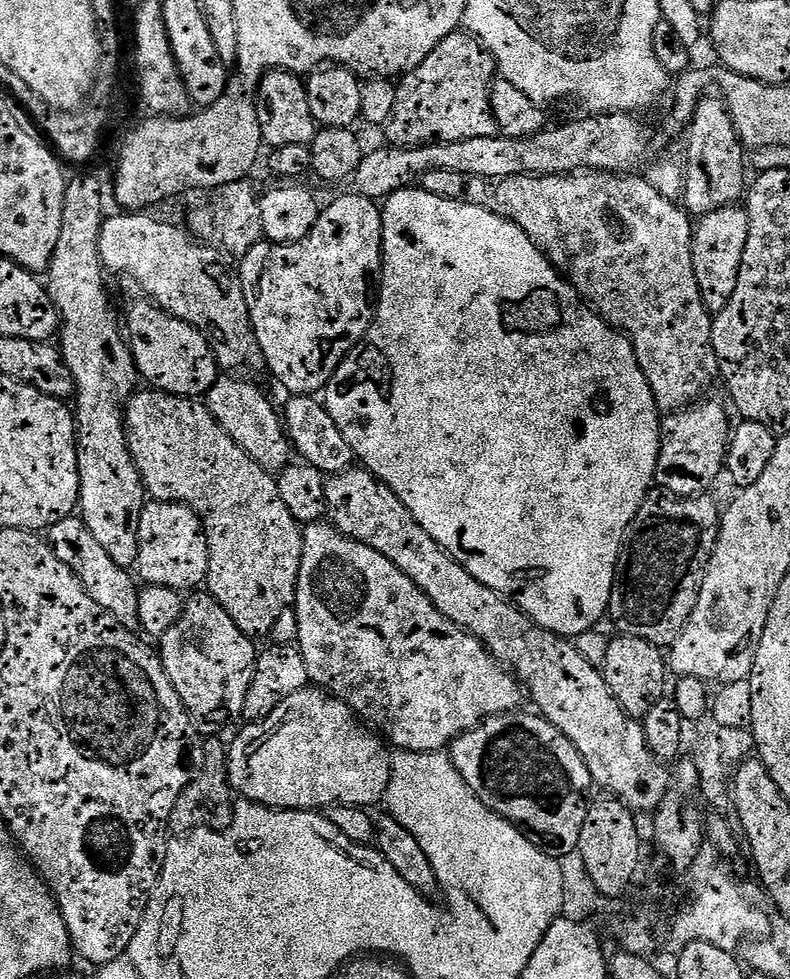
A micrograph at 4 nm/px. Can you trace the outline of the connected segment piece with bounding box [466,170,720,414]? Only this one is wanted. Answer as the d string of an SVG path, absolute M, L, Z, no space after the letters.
M585 170L583 172L574 172L567 176L511 176L505 180L494 180L489 181L486 178L478 178L477 176L471 177L466 184L466 200L467 203L473 204L474 206L482 206L486 210L490 210L494 214L498 214L502 218L506 218L510 222L514 222L527 236L530 238L530 242L534 242L534 246L541 252L544 257L552 264L553 268L557 272L563 274L568 283L580 293L581 297L594 309L596 315L602 319L608 321L613 328L621 331L627 336L628 341L634 346L636 351L636 357L638 362L642 366L642 374L646 374L646 382L650 382L650 390L654 394L654 402L656 403L657 409L661 413L667 414L669 412L679 412L682 408L687 408L690 404L695 404L705 395L704 391L711 386L712 383L717 383L720 367L718 366L718 358L714 354L714 346L712 345L712 322L714 319L713 313L708 311L708 307L702 302L702 294L698 290L698 278L694 278L694 262L692 261L692 233L694 231L693 221L690 219L687 211L675 199L670 197L664 197L650 184L647 178L640 174L617 174L614 172L594 172L591 170Z

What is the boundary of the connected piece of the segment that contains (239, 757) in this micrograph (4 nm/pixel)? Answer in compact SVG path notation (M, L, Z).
M309 686L303 688L298 694L290 694L286 702L282 702L264 720L249 723L236 736L236 741L228 748L228 782L243 799L253 800L256 804L264 804L267 808L286 808L289 810L331 810L336 805L342 807L371 809L371 804L376 804L388 795L388 783L392 773L392 752L389 745L375 731L369 730L358 719L355 712L327 692Z

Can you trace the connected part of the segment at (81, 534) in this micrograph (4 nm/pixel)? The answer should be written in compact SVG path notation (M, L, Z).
M79 515L67 516L62 518L62 522L52 525L47 529L46 539L51 544L58 562L66 562L66 566L70 566L70 570L74 570L74 574L78 578L78 582L82 582L86 594L90 594L90 598L94 598L94 602L98 602L98 606L102 606L102 610L106 610L106 614L113 616L123 628L139 629L140 588L133 573L127 568L118 566L110 558L110 554L106 554L106 550L102 550L102 545L95 540L94 534L90 534L90 530Z

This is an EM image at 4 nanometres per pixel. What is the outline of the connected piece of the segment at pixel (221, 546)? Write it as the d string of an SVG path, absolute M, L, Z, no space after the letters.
M137 391L129 400L128 407L124 409L124 429L128 439L128 449L134 458L136 468L140 471L140 479L144 481L147 495L152 500L165 500L171 504L183 502L196 509L200 521L203 522L204 532L207 534L207 548L210 554L208 574L205 580L207 593L220 603L222 610L226 610L226 614L230 614L230 618L234 618L234 626L238 626L238 630L242 630L246 635L253 638L267 637L272 631L274 622L278 622L278 617L282 615L282 610L293 607L296 603L296 579L301 566L303 529L290 514L281 499L281 495L278 494L277 477L256 465L231 440L230 435L226 434L222 426L215 421L203 403L183 396L169 396L167 392L144 391L148 392Z

